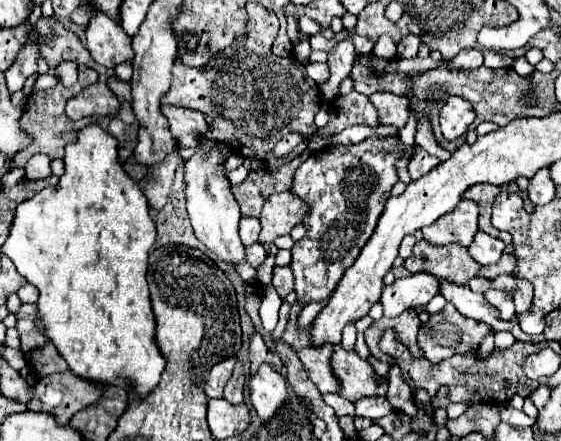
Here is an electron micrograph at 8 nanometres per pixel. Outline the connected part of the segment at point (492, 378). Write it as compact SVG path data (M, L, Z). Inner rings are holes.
M515 341L507 349L495 349L487 359L479 359L477 351L473 353L463 353L463 355L453 355L451 359L445 359L437 365L431 365L425 357L413 357L409 351L403 351L403 355L395 357L395 363L401 367L403 375L409 379L411 391L427 391L429 397L433 397L441 385L449 387L449 401L453 403L463 403L463 391L467 393L487 393L489 403L507 403L513 395L520 395L526 398L537 388L538 381L530 380L523 375L523 361L531 355L537 353L539 345L533 343L523 343Z

